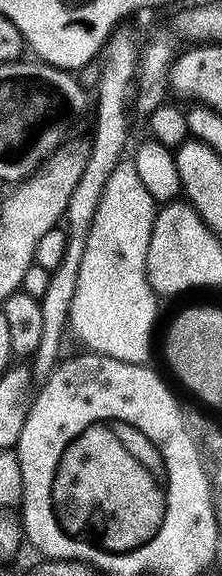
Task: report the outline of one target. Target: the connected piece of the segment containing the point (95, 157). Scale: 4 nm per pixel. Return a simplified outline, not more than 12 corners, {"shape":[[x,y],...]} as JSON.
{"shape":[[122,23],[99,54],[97,122],[40,297],[34,382],[62,360],[79,263],[107,179],[126,156],[142,42]]}

